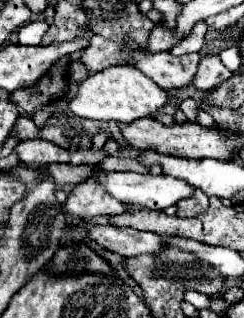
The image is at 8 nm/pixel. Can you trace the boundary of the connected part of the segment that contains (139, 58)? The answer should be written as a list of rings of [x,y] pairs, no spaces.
[[[139,48],[129,54],[129,62],[165,90],[189,86],[191,78],[197,72],[199,58],[199,54],[173,56],[169,52],[141,52]]]

